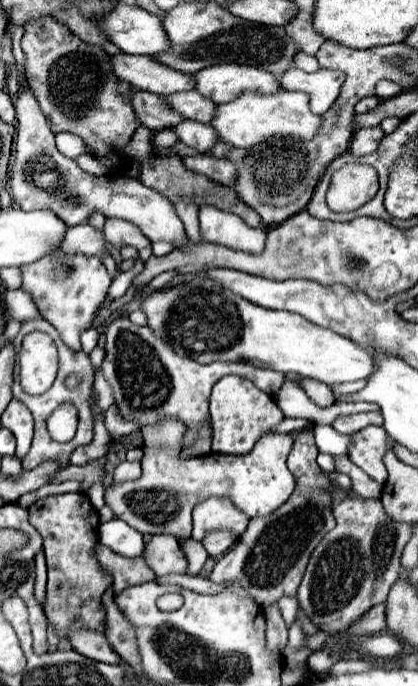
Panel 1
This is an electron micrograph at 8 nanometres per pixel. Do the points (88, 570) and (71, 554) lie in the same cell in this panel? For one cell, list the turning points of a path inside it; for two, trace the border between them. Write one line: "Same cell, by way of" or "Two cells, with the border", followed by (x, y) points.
Same cell, by way of (75, 567)

